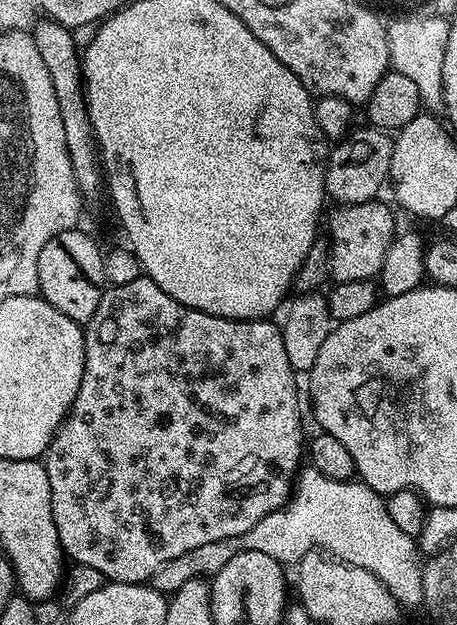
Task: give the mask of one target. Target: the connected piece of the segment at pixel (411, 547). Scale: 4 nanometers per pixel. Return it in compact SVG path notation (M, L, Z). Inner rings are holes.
M310 465L297 474L292 498L274 513L262 517L254 529L238 537L210 541L210 545L198 545L198 549L190 549L190 553L182 553L182 557L166 561L166 565L152 575L150 586L170 597L182 589L186 581L215 577L230 557L243 551L266 553L266 557L274 557L274 561L296 565L302 557L306 557L306 553L317 549L374 573L374 577L390 589L401 608L419 608L423 604L422 552L413 536L402 533L402 529L394 525L385 496L371 491L359 481L334 481L330 477L322 477L322 473Z

